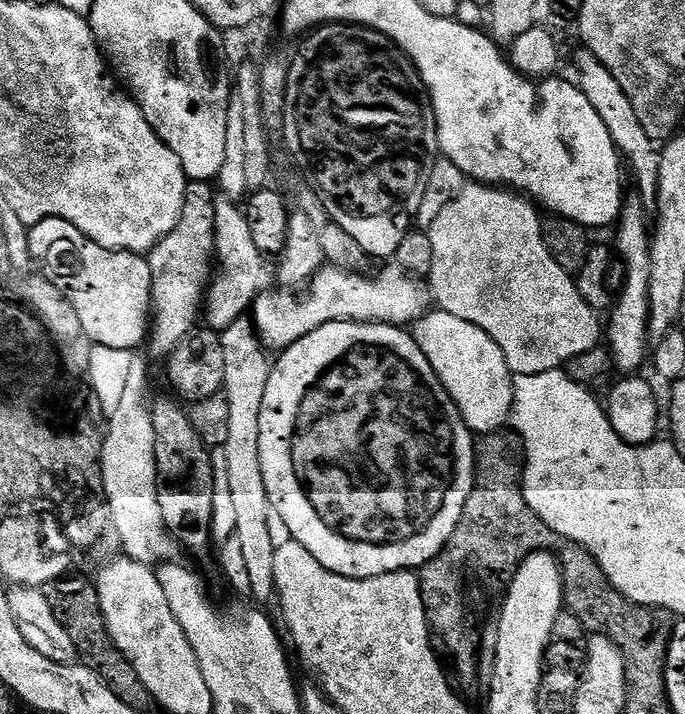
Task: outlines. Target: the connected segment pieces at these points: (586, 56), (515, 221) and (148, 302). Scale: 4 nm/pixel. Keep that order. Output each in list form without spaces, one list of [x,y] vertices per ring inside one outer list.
[[[582,48],[579,51],[576,56],[578,86],[586,95],[586,98],[590,99],[590,104],[594,106],[594,110],[597,110],[598,116],[606,124],[612,141],[616,144],[617,151],[627,160],[627,163],[629,160],[633,170],[637,173],[636,180],[640,192],[638,196],[641,203],[648,208],[655,207],[658,170],[661,168],[661,151],[657,143],[646,134],[646,130],[643,129],[634,111],[634,106],[631,105],[629,98],[622,91],[622,86],[618,85],[614,76],[594,58],[592,52],[589,52],[588,49]]]
[[[468,182],[462,194],[458,194],[427,229],[434,256],[426,280],[435,307],[490,334],[498,350],[502,350],[502,358],[506,358],[513,377],[563,369],[576,355],[586,354],[602,340],[601,317],[582,298],[573,273],[562,270],[550,250],[546,250],[544,225],[539,214],[531,199],[507,187]]]
[[[46,218],[31,225],[28,230],[28,249],[38,268],[40,264],[39,271],[52,280],[54,286],[58,286],[58,290],[70,298],[70,302],[74,302],[84,335],[92,344],[110,346],[114,350],[136,350],[147,341],[152,310],[152,275],[143,255],[98,246],[98,242],[86,238],[78,226],[62,218]]]

